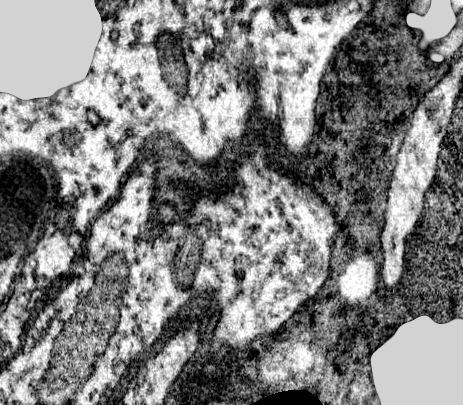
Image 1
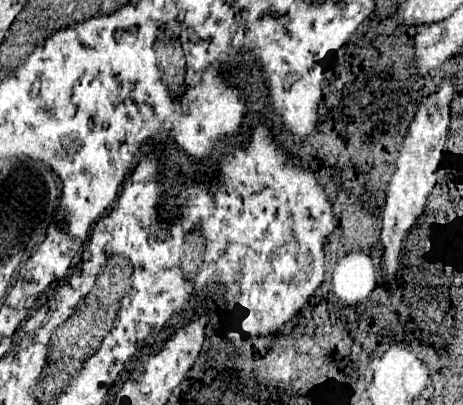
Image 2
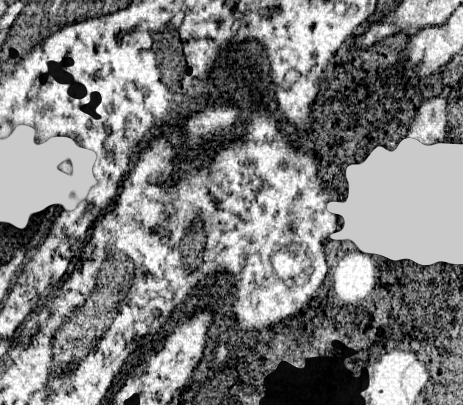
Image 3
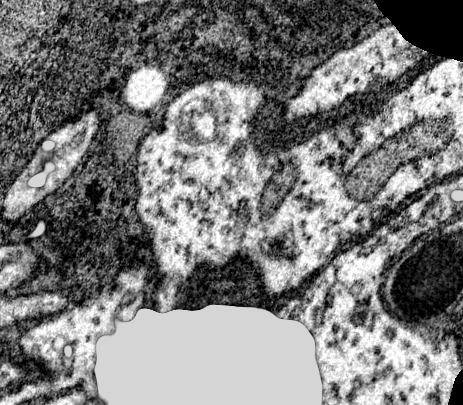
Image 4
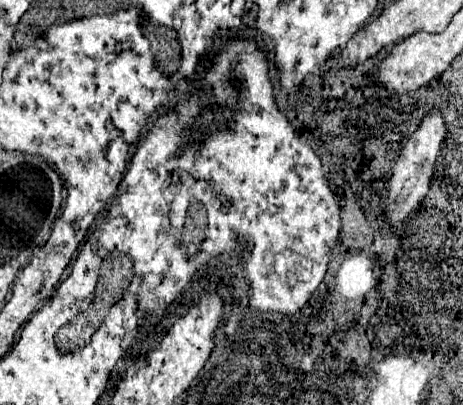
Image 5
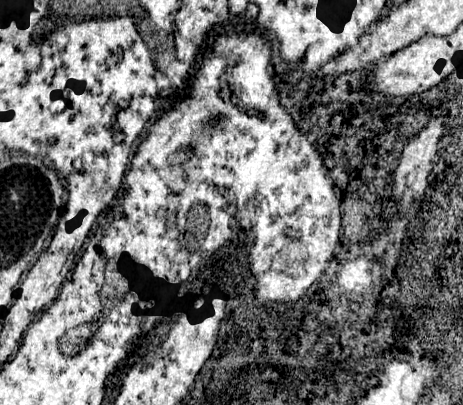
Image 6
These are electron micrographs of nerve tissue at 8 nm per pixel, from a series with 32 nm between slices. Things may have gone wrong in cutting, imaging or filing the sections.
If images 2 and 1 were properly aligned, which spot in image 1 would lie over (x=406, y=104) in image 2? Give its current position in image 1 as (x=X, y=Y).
(x=406, y=102)

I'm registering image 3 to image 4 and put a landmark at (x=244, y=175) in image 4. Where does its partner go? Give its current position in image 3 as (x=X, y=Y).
(x=230, y=233)

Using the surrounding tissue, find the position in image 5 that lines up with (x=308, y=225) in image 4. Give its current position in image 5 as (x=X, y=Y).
(x=152, y=210)

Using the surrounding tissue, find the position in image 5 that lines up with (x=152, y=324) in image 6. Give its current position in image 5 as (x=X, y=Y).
(x=149, y=321)

